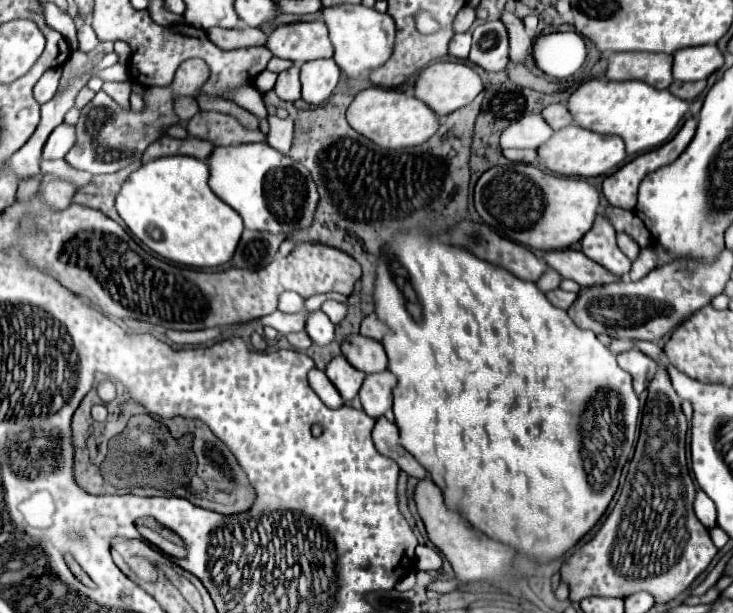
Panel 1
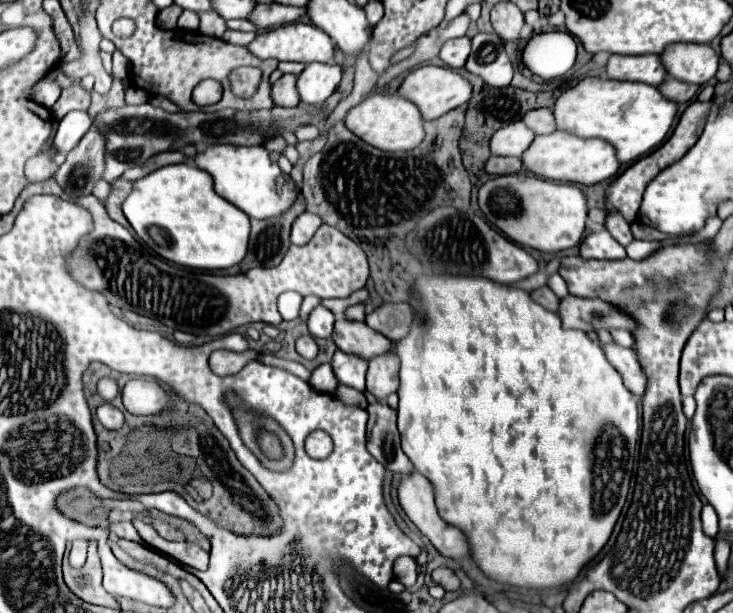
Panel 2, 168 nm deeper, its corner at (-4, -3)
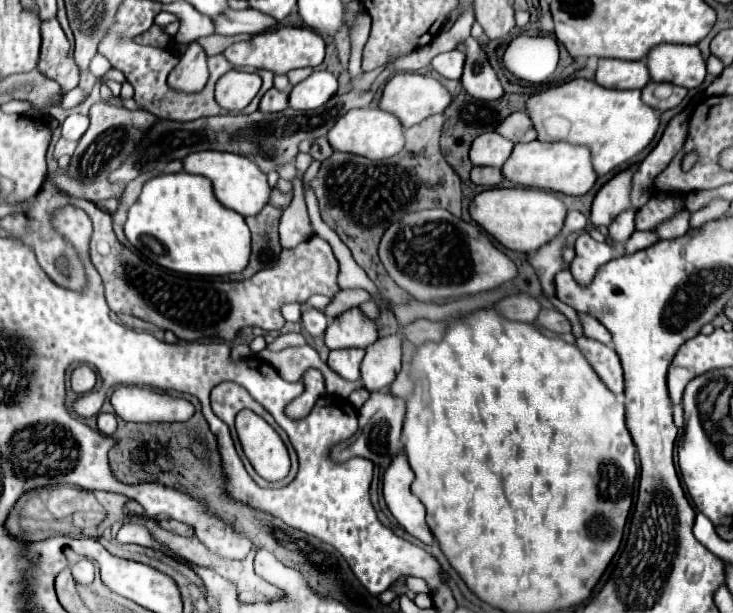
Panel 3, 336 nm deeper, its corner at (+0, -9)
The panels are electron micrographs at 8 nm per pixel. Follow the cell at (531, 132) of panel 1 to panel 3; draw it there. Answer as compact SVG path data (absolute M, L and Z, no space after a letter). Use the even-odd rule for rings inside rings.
M487 132L481 134L473 140L471 144L471 164L473 166L493 166L493 168L501 168L505 164L505 160L509 158L511 150L513 150L513 142L499 136L497 132Z

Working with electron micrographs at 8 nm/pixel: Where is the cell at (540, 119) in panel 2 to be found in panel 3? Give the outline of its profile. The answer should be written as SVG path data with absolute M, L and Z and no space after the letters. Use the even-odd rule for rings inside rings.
M513 112L511 116L507 116L507 120L503 120L503 124L499 124L499 128L495 128L495 132L499 132L501 136L505 136L507 140L511 140L515 144L531 142L537 138L535 128L525 112Z

